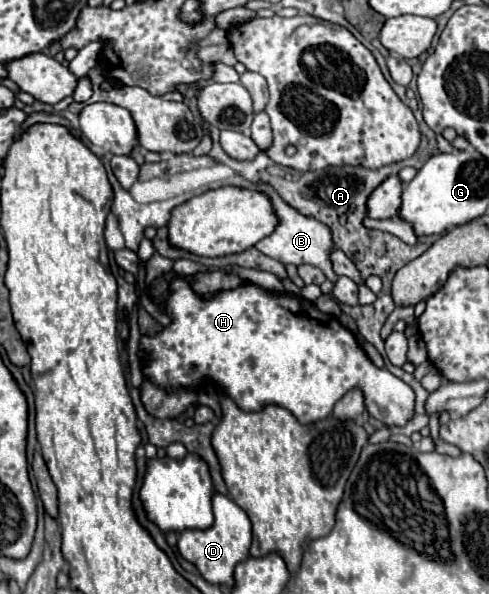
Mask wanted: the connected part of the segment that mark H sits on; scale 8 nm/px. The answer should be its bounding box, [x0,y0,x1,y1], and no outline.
[139,275,413,425]

